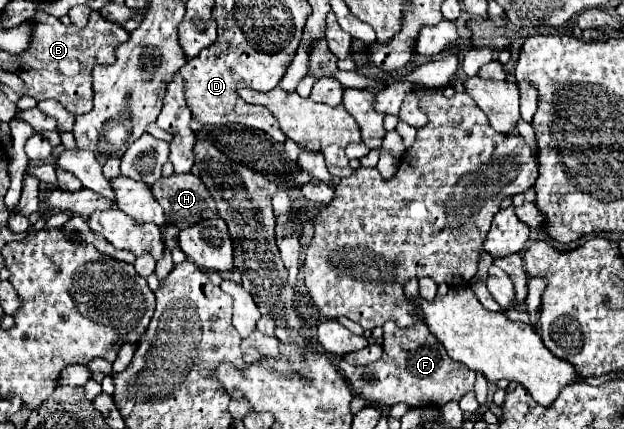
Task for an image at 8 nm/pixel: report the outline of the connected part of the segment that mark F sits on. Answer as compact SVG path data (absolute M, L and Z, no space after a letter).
M392 321L382 325L382 357L366 367L348 367L344 359L338 359L338 369L350 383L356 395L378 407L392 407L406 403L408 407L442 407L448 401L460 401L460 397L474 389L476 373L458 365L446 357L442 345L434 339L424 323L416 323L410 329L398 329Z

